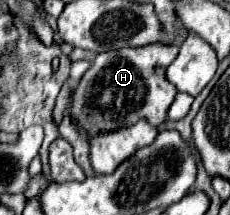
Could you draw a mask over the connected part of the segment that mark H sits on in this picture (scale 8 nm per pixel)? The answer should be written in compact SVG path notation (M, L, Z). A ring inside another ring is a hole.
M160 42L140 48L100 52L72 94L70 114L74 116L76 124L86 132L86 136L94 132L118 130L134 124L140 118L148 118L148 122L154 126L162 124L176 96L176 86L172 86L166 78L166 68L176 56L176 44Z

